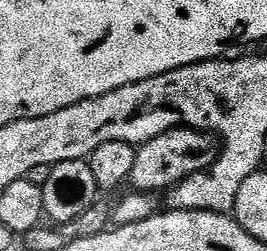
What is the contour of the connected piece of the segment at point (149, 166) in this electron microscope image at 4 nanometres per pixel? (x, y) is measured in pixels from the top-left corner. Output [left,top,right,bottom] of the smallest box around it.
[129,126,217,194]

